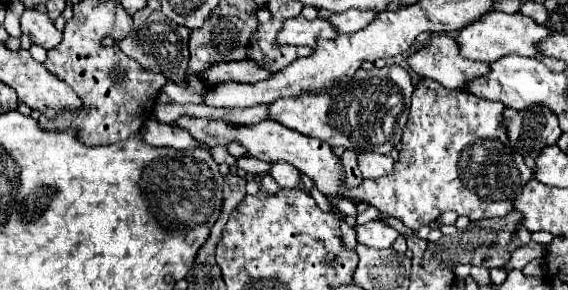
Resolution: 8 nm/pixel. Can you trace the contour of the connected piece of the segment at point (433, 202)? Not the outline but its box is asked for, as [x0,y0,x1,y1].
[347,78,533,232]

